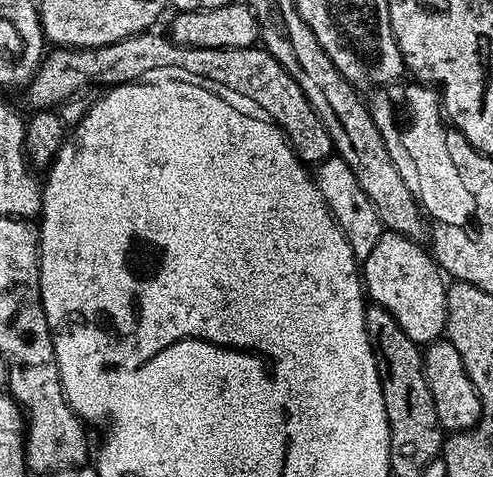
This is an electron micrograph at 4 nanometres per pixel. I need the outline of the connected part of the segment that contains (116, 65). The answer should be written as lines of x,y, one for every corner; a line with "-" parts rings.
154,32
133,33
116,43
95,49
51,48
24,89
31,110
53,110
69,97
81,94
85,85
113,87
154,79
159,75
173,75
178,79
197,81
227,99
243,97
251,101
261,116
274,122
285,133
294,152
304,163
321,163
334,153
334,140
328,135
328,127
320,123
316,111
308,99
304,99
304,91
300,91
296,79
292,79
292,75
288,75
288,71
276,63
266,48
197,49
178,45
169,36
161,37

